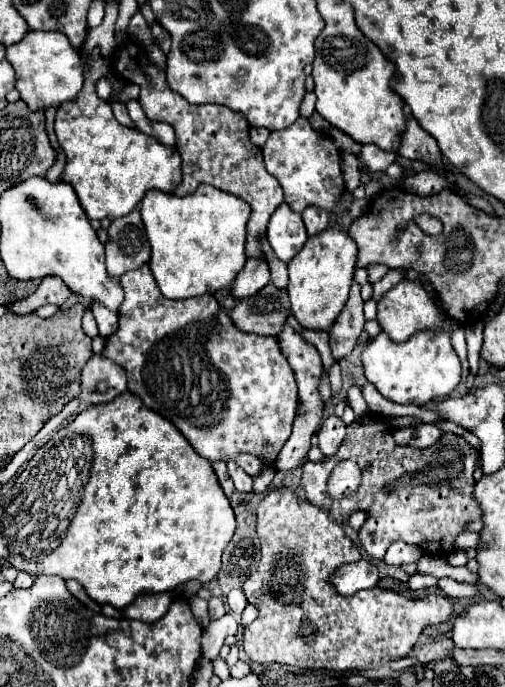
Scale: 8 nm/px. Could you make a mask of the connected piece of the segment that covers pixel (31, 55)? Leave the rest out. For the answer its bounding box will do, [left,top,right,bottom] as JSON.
[7,30,83,110]

